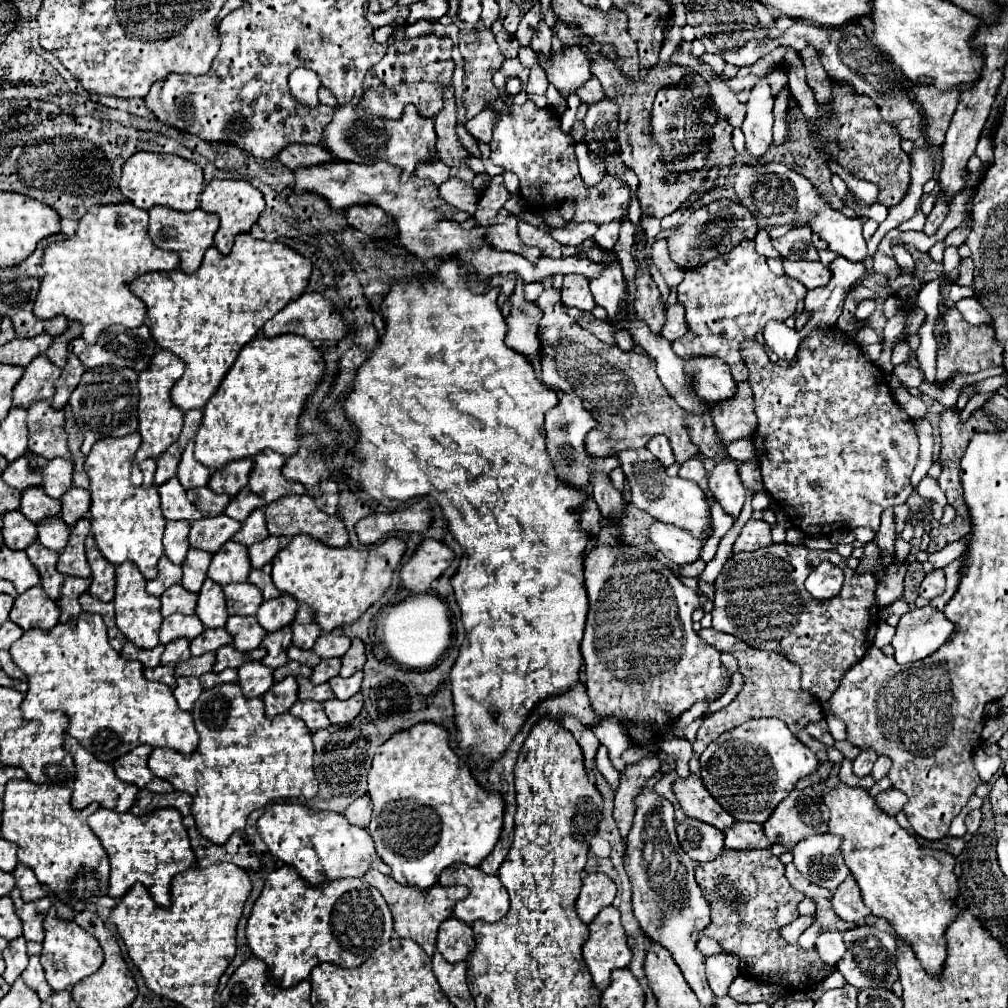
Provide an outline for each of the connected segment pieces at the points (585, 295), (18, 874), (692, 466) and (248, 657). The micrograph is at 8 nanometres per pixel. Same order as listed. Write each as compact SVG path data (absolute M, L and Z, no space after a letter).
M564 277L562 303L566 307L578 307L582 311L592 311L596 307L596 301L588 287L588 279L586 277Z
M18 865L14 871L12 871L14 879L16 879L16 889L20 889L22 893L22 899L28 903L28 901L36 901L36 899L42 899L46 893L42 891L42 885L38 883L36 875L32 873L32 869L28 869L26 865Z
M692 459L692 461L684 461L684 463L680 463L680 477L686 477L686 479L692 479L692 481L696 481L704 491L706 491L706 495L708 495L708 501L712 503L712 495L708 493L708 481L706 481L706 477L704 477L704 465L702 465L702 461L698 461L698 459Z
M224 645L216 651L216 663L212 667L214 673L222 673L224 669L228 667L234 667L238 669L240 665L248 663L248 661L260 661L264 657L264 649L254 649L254 651L248 651L248 653L242 653L242 651L236 651L232 645Z

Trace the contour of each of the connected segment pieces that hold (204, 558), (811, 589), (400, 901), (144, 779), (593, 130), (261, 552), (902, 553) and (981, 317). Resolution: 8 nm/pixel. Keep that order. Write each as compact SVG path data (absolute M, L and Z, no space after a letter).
M190 549L184 563L182 563L182 587L188 591L198 593L200 585L206 579L206 571L210 565L210 553L202 553L200 549Z
M824 561L808 575L806 591L816 599L828 599L840 591L842 579L844 579L842 569L836 569L832 563Z
M368 871L364 875L366 883L370 883L372 887L376 887L382 897L386 899L392 917L394 917L394 931L398 933L398 937L408 937L414 939L430 957L436 951L436 933L438 933L438 925L452 915L452 909L456 905L456 901L464 899L468 895L468 887L442 887L442 885L434 885L430 889L416 889L416 887L408 887L408 885L400 885L396 883L390 875L382 875L378 871Z
M138 745L136 749L128 751L124 757L114 761L116 777L136 785L138 789L148 789L152 793L170 793L174 787L166 779L158 779L148 769L148 755L152 753L150 745Z
M602 99L596 105L590 105L586 119L586 137L584 143L588 143L588 149L594 153L602 151L614 151L616 149L616 127L618 127L618 107Z
M266 537L264 541L258 541L254 545L248 547L248 555L250 555L250 563L252 563L252 569L260 569L262 565L270 563L272 557L286 545L286 539L284 537Z
M896 535L896 543L894 543L895 547L895 555L898 561L902 562L907 558L908 553L910 553L910 543L908 541L904 541L900 535Z
M966 297L966 299L958 301L958 303L956 303L956 309L962 313L962 317L964 317L970 325L988 323L988 313L984 313L982 305L980 305L974 297Z

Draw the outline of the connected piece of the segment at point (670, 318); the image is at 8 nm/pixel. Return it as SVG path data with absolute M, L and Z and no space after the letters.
M676 303L666 311L666 325L662 329L662 335L668 341L676 341L686 333L688 333L688 325L684 319L684 307L680 303Z

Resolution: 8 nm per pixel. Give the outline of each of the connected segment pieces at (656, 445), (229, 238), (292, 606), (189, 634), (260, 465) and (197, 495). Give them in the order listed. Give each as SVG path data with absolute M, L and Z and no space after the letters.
M654 437L652 441L648 441L648 451L654 455L654 457L658 457L658 461L664 465L664 467L670 467L676 459L674 459L674 453L672 453L672 449L670 449L670 445L668 445L668 437Z
M214 179L202 191L202 195L200 195L200 207L204 211L218 213L218 217L220 217L220 229L214 235L214 245L220 249L220 253L228 255L230 249L232 249L234 237L238 233L250 231L250 227L258 221L260 213L264 211L266 201L264 201L264 195L256 187L252 187L248 181L242 181L242 179L238 179L238 181L234 181L234 179L228 179L228 181Z
M280 595L276 599L270 599L270 601L264 601L256 613L256 619L258 623L270 633L270 631L276 631L280 627L286 627L292 623L292 617L296 613L296 599L290 597L290 595Z
M172 615L162 621L160 643L166 645L168 641L174 641L180 637L194 639L200 635L200 631L204 631L204 625L196 615L188 615L188 617L186 615Z
M264 449L254 457L254 469L250 473L248 487L260 495L266 503L276 501L284 495L305 494L305 487L298 481L284 479L280 469L284 465L284 457L270 449Z
M208 487L188 489L186 497L192 505L196 505L204 513L204 517L216 517L216 513L222 513L224 507L228 505L228 501L232 499L228 495L216 495Z

